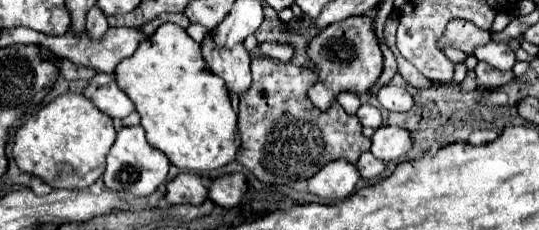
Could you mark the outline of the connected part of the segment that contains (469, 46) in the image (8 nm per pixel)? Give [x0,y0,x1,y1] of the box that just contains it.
[439,19,489,53]

